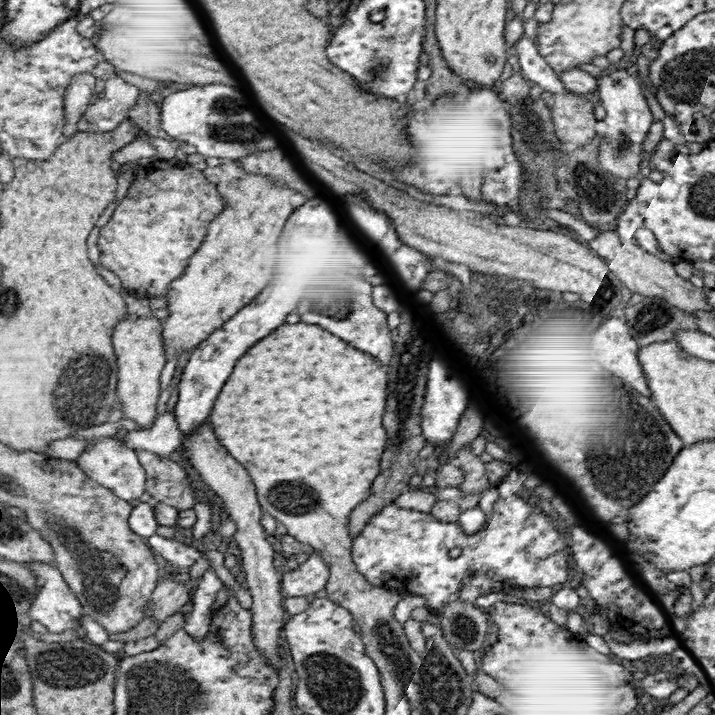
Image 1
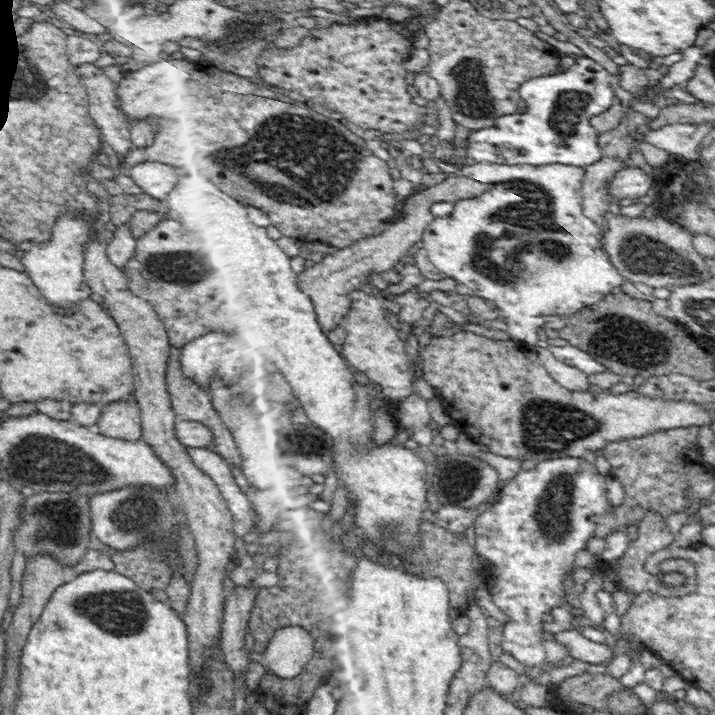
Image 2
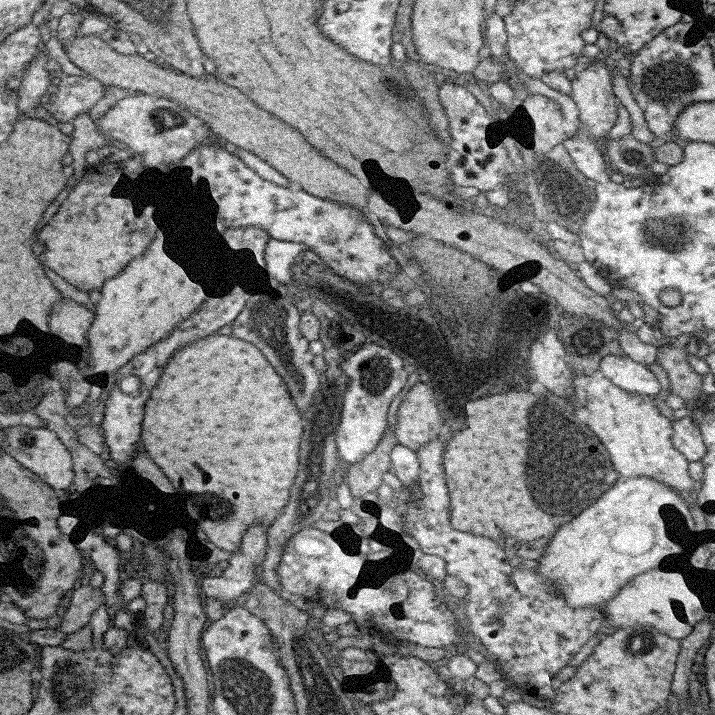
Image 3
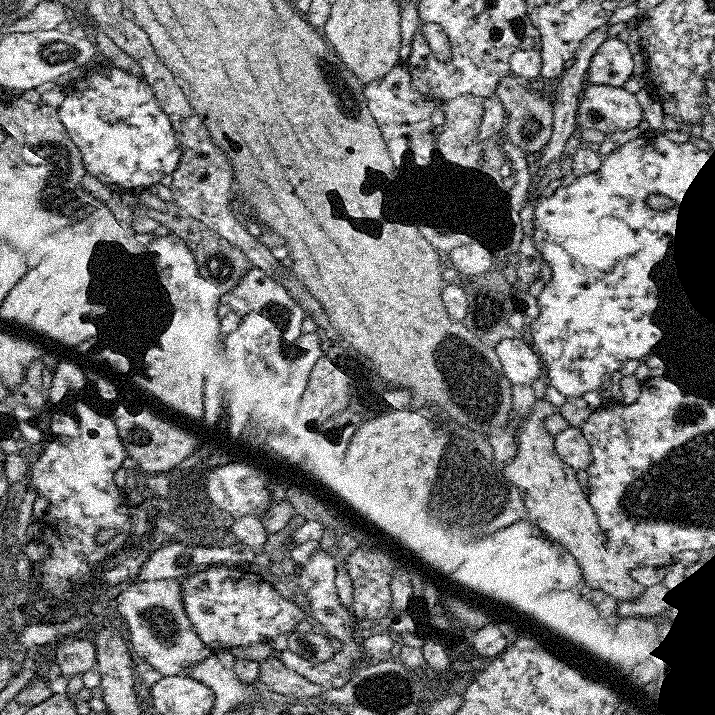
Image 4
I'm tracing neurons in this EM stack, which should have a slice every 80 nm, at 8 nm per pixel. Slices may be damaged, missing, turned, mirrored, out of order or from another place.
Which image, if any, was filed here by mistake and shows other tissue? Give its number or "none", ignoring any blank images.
2

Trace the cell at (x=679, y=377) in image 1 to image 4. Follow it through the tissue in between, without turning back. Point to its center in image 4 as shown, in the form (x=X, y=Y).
(x=537, y=483)

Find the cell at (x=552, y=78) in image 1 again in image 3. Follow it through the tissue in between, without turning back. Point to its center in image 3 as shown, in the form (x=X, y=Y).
(x=686, y=230)

